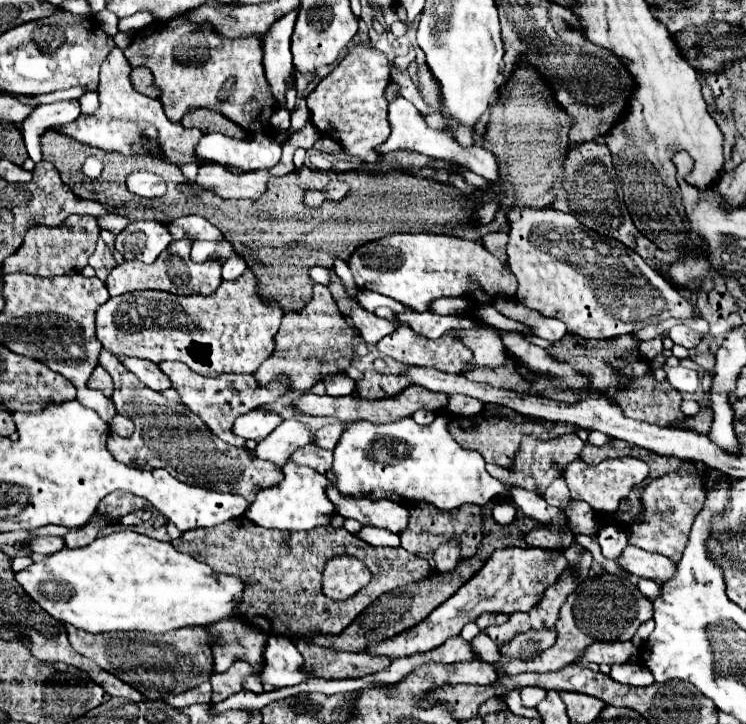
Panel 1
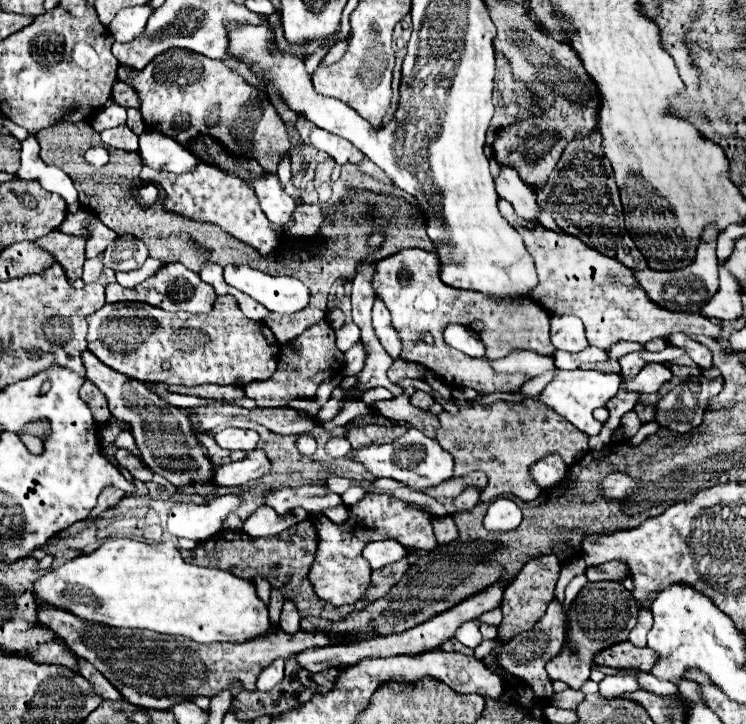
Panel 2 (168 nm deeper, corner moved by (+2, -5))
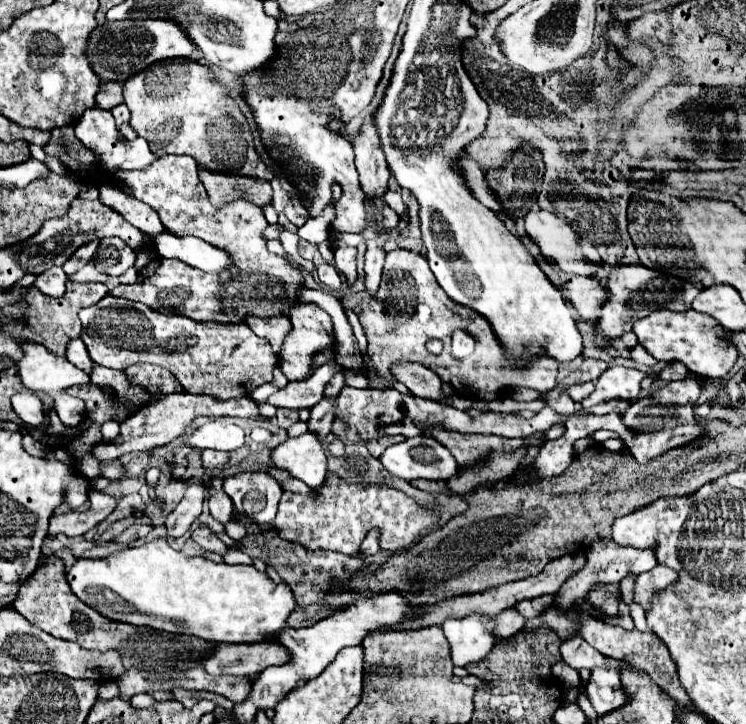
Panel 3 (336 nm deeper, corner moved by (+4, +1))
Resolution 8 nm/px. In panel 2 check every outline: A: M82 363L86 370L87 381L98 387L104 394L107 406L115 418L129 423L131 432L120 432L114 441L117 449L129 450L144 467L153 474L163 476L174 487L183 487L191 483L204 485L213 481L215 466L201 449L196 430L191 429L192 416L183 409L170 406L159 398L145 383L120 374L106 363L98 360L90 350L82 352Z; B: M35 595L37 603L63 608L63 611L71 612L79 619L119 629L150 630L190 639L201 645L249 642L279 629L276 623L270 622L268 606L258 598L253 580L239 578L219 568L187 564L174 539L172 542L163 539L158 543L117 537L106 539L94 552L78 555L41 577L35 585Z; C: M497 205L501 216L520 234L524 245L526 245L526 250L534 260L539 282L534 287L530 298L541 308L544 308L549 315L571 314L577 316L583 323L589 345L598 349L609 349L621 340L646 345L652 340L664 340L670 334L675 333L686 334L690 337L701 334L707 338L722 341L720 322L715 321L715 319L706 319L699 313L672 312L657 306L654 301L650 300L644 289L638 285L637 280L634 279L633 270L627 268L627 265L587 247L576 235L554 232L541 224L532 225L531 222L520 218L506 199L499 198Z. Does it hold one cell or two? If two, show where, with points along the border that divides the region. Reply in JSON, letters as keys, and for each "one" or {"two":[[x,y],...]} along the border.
{"A":{"two":[[131,432],[140,452],[140,457],[147,466]]},"B":"one","C":"one"}

